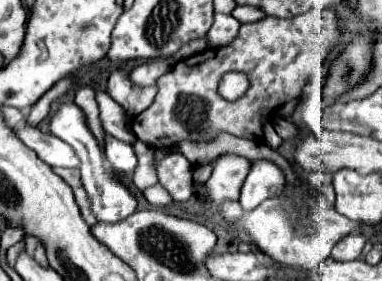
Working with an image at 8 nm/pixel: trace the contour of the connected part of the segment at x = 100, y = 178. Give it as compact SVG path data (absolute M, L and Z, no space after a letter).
M62 103L50 117L48 117L48 131L66 141L68 145L72 145L72 149L78 153L82 167L82 183L86 187L86 193L90 195L92 201L92 211L98 217L98 221L104 223L116 223L120 219L126 219L128 215L132 215L136 211L136 197L130 193L130 189L118 179L118 175L106 167L102 149L98 147L100 143L96 141L96 137L92 135L92 131L86 127L86 117L82 113L82 109L76 103Z

